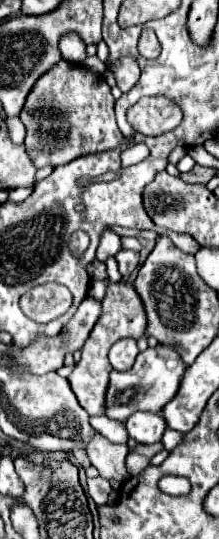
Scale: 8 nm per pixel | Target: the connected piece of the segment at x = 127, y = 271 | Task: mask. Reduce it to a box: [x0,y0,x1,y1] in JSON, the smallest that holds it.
[115,251,139,277]

